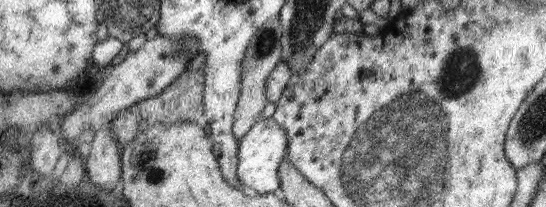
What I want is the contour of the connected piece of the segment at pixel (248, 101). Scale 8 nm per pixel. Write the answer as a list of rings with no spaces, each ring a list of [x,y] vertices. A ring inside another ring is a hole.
[[[273,17],[253,36],[248,45],[248,52],[242,61],[242,88],[238,106],[234,112],[234,133],[237,138],[245,136],[251,127],[261,118],[261,112],[268,104],[266,99],[266,80],[281,60],[282,27],[278,17]]]

